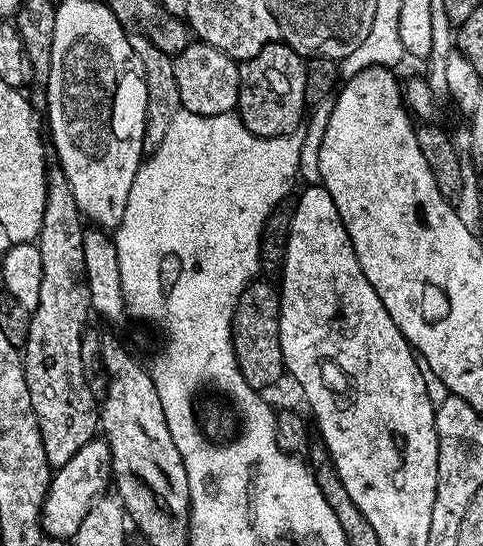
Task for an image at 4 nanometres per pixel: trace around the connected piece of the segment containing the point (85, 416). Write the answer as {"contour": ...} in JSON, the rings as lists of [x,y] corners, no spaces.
{"contour":[[[53,169],[48,176],[43,225],[35,240],[43,261],[43,279],[39,284],[39,305],[29,317],[23,362],[27,393],[31,393],[31,405],[43,437],[43,453],[47,453],[50,468],[58,469],[98,434],[99,399],[87,385],[80,349],[81,336],[91,316],[88,285],[83,274],[86,228],[65,174]]]}

